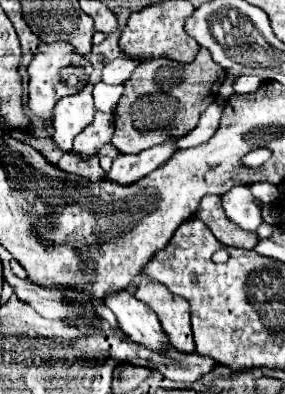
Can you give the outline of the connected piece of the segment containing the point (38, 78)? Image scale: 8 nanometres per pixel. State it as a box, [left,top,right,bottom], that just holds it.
[27,42,89,122]

